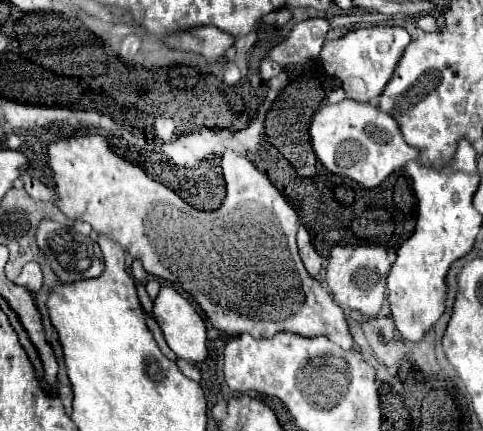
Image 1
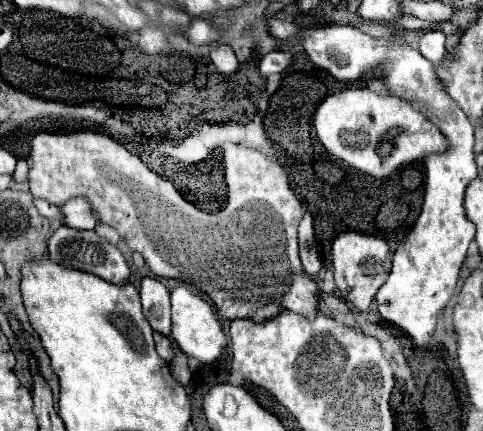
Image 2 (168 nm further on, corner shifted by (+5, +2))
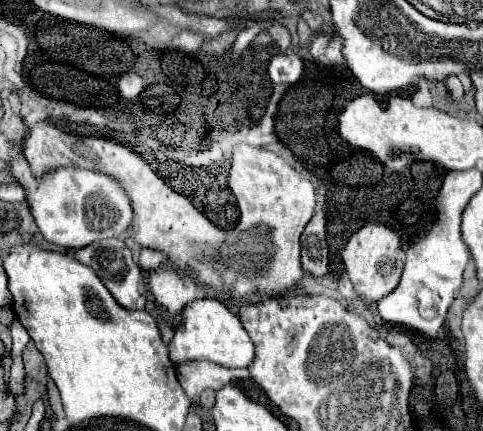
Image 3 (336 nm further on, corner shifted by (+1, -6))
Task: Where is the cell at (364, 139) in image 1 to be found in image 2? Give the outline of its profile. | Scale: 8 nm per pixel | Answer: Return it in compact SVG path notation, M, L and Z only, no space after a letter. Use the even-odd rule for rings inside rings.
M345 88L327 96L313 116L313 126L329 154L373 178L385 178L403 164L423 160L429 154L441 154L449 148L447 138L421 110L415 110L399 96L379 96L369 88ZM391 130L401 132L393 142L391 156L381 158L377 154L377 144Z

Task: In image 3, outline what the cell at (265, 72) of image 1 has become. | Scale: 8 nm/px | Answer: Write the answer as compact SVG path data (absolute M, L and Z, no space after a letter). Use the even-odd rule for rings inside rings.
M277 54L269 62L269 78L273 84L295 84L303 74L303 62L297 54Z

